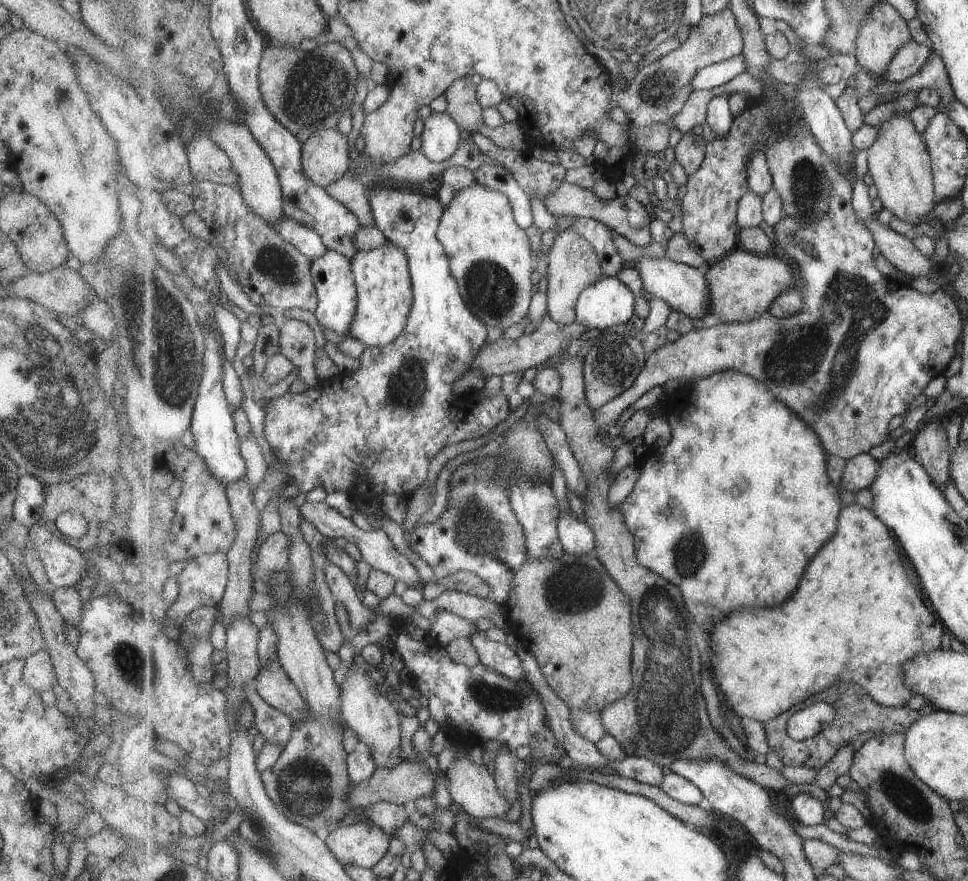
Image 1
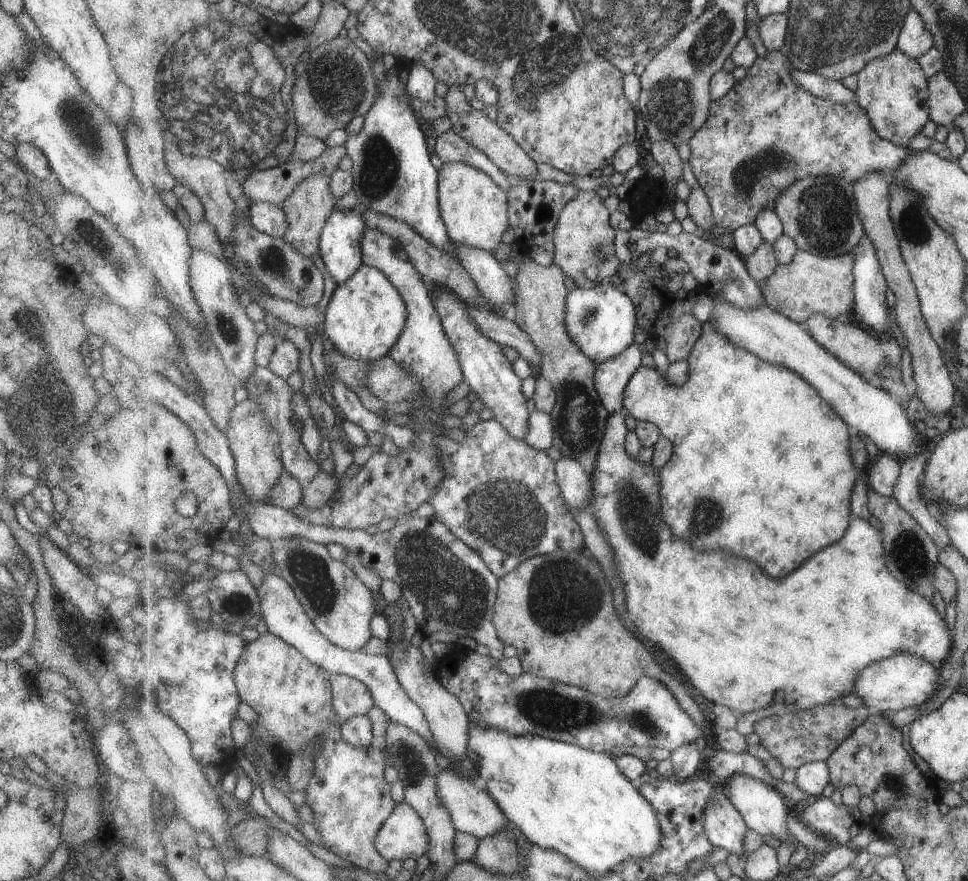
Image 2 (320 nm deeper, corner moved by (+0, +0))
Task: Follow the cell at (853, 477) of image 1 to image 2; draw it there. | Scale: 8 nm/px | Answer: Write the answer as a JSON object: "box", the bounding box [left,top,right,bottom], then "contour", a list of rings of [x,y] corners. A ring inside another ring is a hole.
{"box":[864,452,902,498],"contour":[[[881,452],[876,462],[871,462],[864,475],[869,480],[871,489],[885,496],[893,498],[896,483],[902,475],[902,461],[895,460],[891,454]]]}

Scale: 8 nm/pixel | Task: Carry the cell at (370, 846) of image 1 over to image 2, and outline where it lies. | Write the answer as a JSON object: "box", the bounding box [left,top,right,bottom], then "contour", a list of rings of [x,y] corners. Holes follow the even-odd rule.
{"box":[374,802,430,861],"contour":[[[407,802],[398,804],[390,818],[383,823],[375,837],[374,843],[378,851],[388,860],[407,860],[412,858],[415,861],[421,856],[429,856],[430,836],[422,816]]]}

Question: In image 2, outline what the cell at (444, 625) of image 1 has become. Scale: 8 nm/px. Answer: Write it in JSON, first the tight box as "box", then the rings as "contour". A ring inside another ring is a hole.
{"box":[332,673,376,726],"contour":[[[335,673],[332,675],[334,707],[343,726],[352,716],[364,715],[376,706],[372,692],[357,678]]]}

